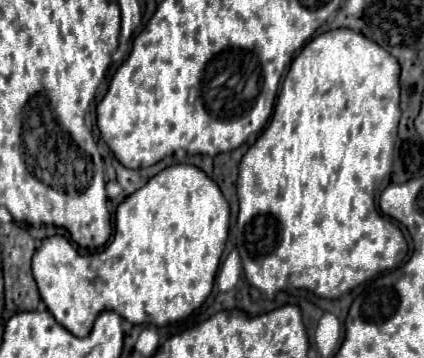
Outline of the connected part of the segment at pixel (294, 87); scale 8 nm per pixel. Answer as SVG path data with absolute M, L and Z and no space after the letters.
M337 28L337 30L329 30L329 32L315 36L311 42L305 44L305 48L293 60L293 64L287 72L287 78L283 80L273 118L271 118L269 126L261 132L259 140L241 158L239 180L237 180L237 198L239 198L237 250L241 254L247 280L265 298L273 298L279 290L285 290L287 286L307 288L323 298L339 298L341 294L353 290L355 286L373 278L375 274L379 274L383 270L397 268L405 260L407 242L403 238L403 232L391 220L383 218L375 208L375 192L381 180L391 172L393 144L395 144L397 124L399 124L399 116L401 116L401 110L399 110L399 70L401 68L399 68L395 56L391 56L385 48L381 48L377 42L369 40L361 32L355 32L349 28Z

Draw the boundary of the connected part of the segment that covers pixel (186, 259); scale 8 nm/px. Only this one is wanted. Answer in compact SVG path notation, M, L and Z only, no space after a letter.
M173 164L173 166L167 166L161 172L157 172L145 186L141 186L139 190L135 190L123 202L117 204L117 210L115 210L115 232L113 232L111 242L103 250L99 250L95 254L79 254L65 236L49 236L49 238L43 240L41 248L35 250L31 266L33 266L33 276L35 276L35 282L39 286L39 294L41 294L43 302L47 304L47 308L51 310L51 314L55 316L55 320L61 326L65 326L69 332L73 332L75 336L79 336L79 338L83 338L83 336L87 336L91 332L95 318L103 310L115 310L119 316L123 316L131 324L165 326L165 324L179 322L179 320L187 318L211 294L213 280L215 280L215 274L217 274L217 268L219 268L219 260L221 260L221 254L223 254L223 248L225 248L227 232L229 232L229 204L223 198L219 186L201 168L197 168L197 166L191 166L191 164Z

